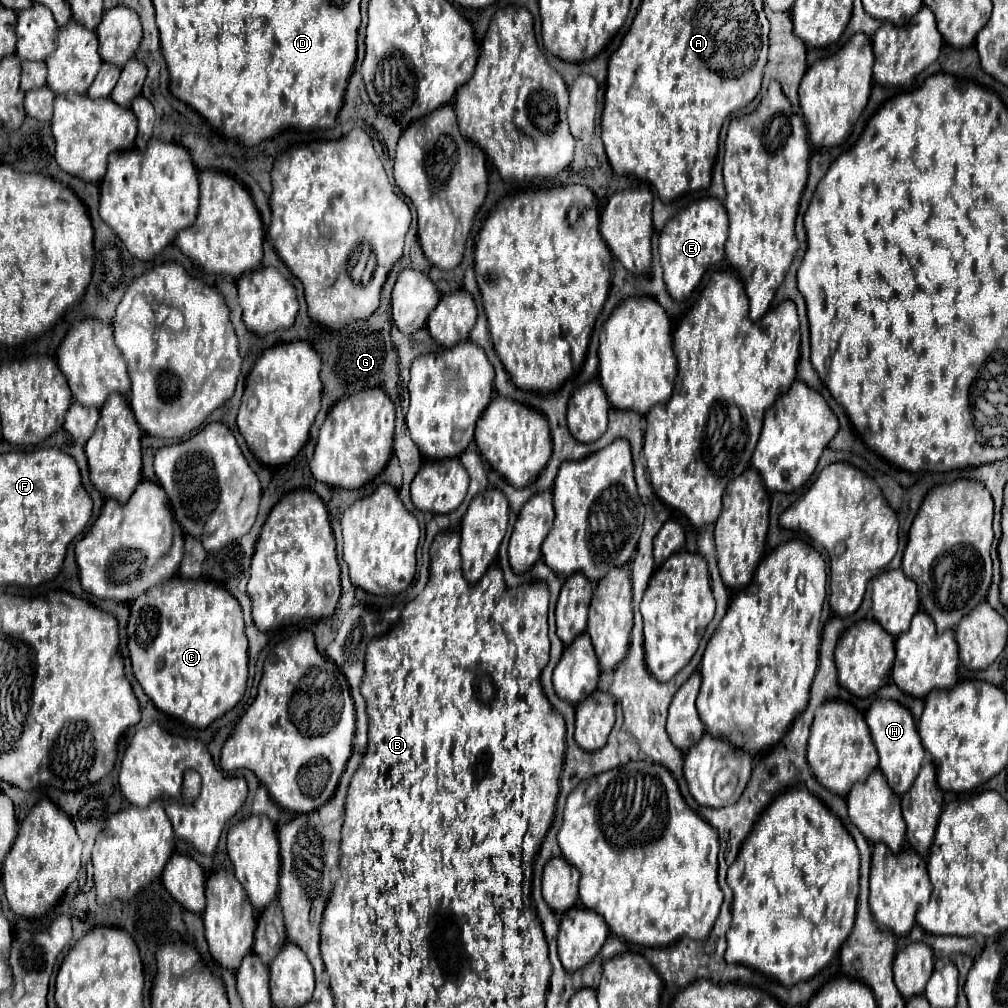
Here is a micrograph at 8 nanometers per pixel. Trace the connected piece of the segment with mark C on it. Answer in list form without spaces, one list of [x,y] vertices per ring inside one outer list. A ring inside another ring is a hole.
[[[179,576],[155,586],[153,592],[133,600],[127,636],[133,674],[157,710],[181,718],[195,728],[207,728],[243,698],[249,662],[243,612],[223,586],[211,580],[181,580]]]

